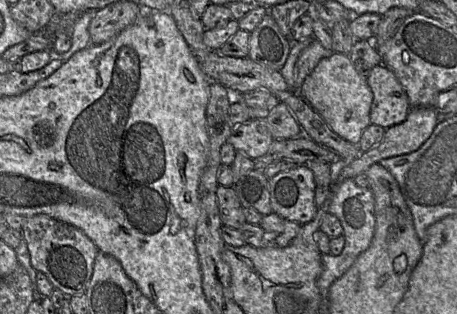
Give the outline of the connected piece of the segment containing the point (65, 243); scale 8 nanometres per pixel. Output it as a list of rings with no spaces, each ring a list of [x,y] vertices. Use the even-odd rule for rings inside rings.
[[[37,214],[30,217],[24,217],[22,238],[27,244],[31,266],[36,271],[45,274],[55,289],[62,291],[68,298],[76,294],[85,293],[87,284],[92,276],[98,248],[82,230],[48,215]]]

